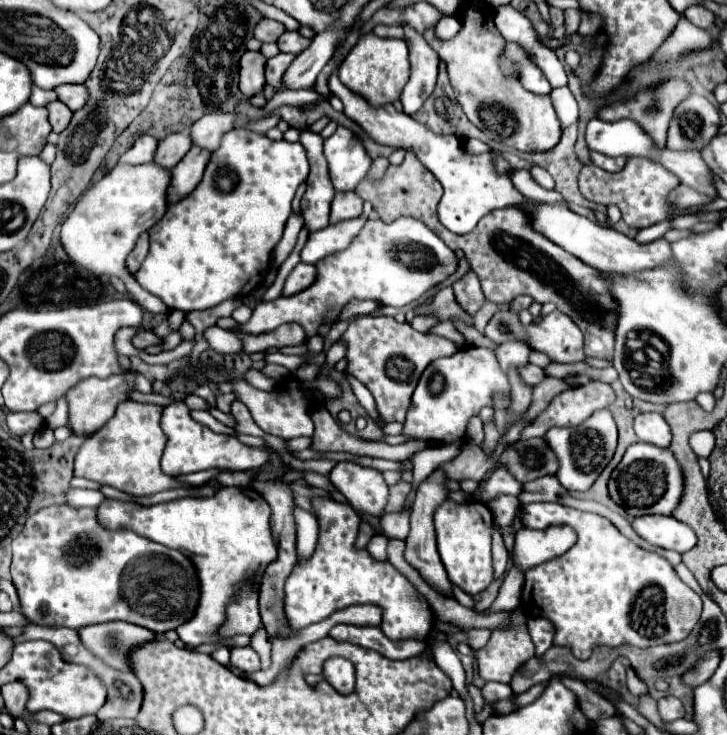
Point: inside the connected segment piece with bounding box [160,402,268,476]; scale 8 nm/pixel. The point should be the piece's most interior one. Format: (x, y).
(193, 447)

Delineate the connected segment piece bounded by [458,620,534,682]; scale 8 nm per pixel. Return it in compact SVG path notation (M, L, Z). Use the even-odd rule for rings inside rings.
M516 620L508 628L496 628L484 648L474 650L464 643L458 645L460 654L474 656L480 676L496 682L510 682L512 674L534 656L534 642L528 634L526 620Z

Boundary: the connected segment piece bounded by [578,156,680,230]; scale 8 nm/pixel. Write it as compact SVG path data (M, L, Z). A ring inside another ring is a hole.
M628 156L626 166L614 174L602 170L598 166L592 166L592 164L582 166L582 170L578 174L578 184L580 184L580 192L588 200L594 200L600 204L616 204L624 216L624 222L628 226L640 230L640 228L648 228L648 226L668 218L668 212L672 208L668 208L666 196L680 184L680 180L666 168L660 168L660 164L656 164L654 160Z

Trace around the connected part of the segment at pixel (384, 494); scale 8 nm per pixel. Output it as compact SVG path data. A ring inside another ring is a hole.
M339 462L328 478L346 496L357 514L380 517L389 497L382 472L353 462Z

